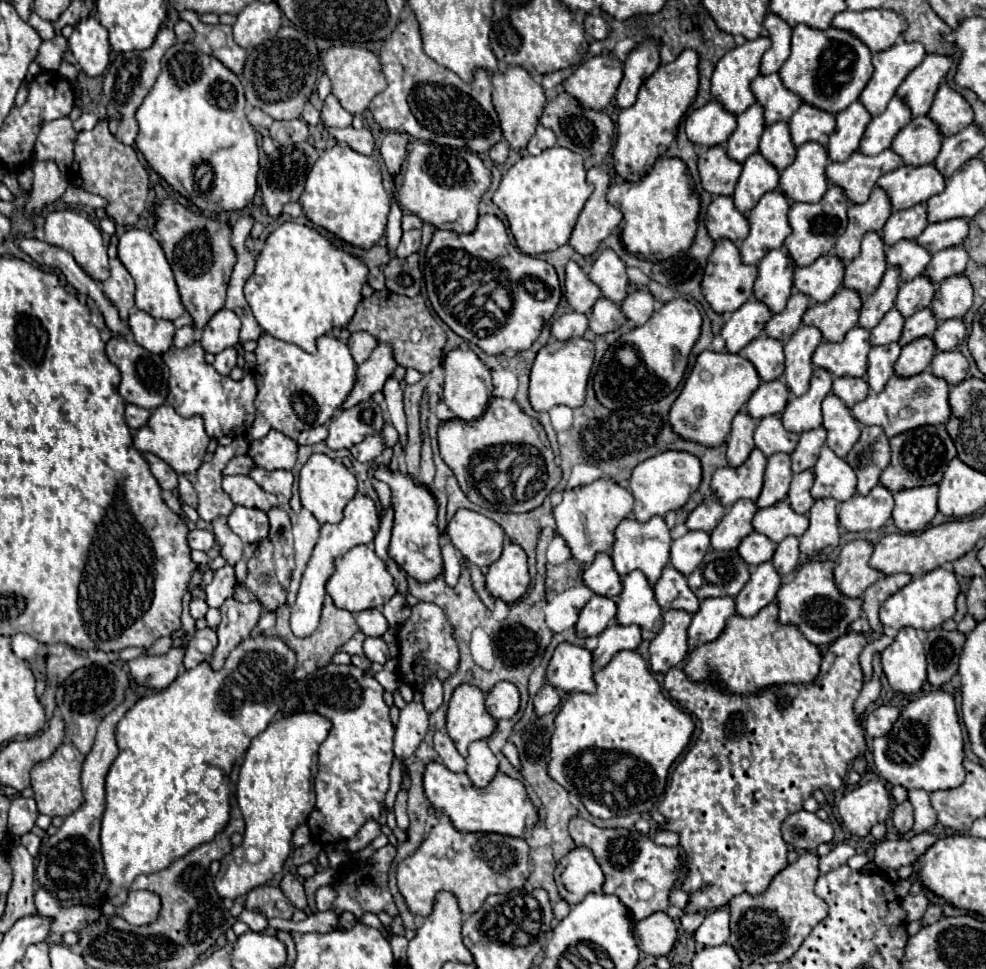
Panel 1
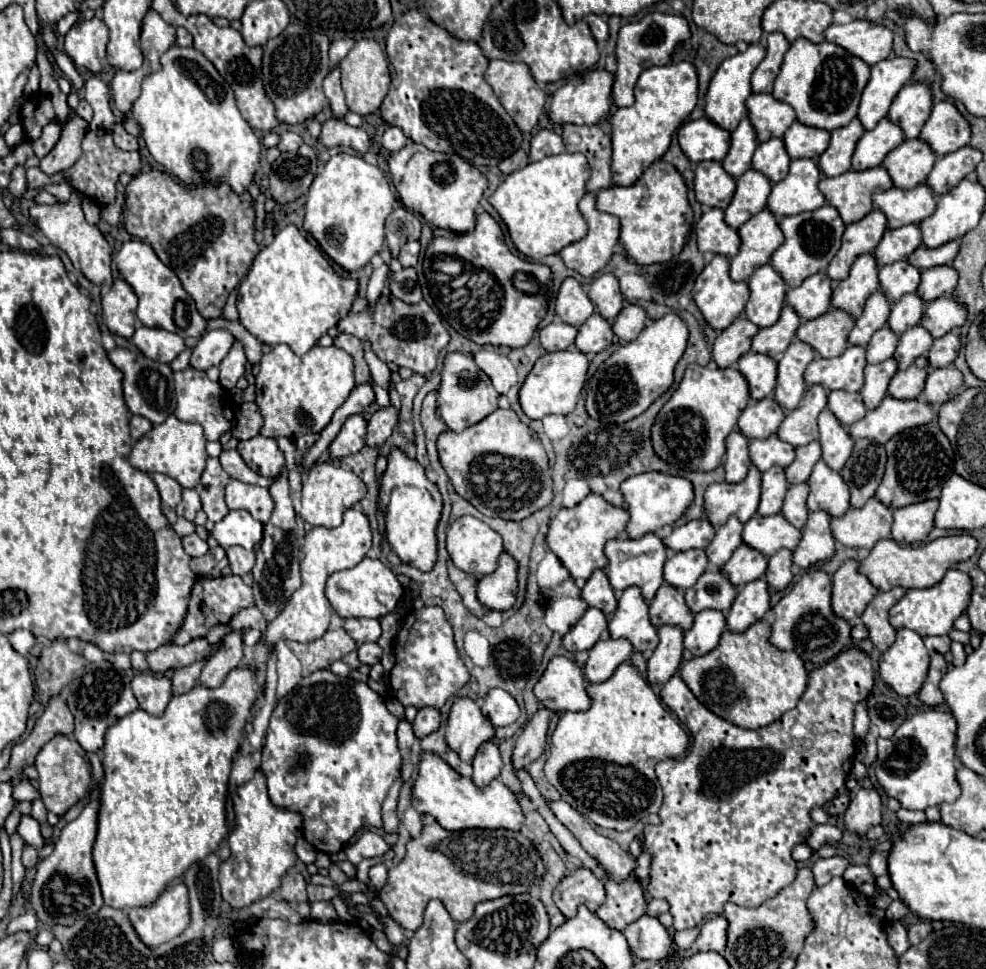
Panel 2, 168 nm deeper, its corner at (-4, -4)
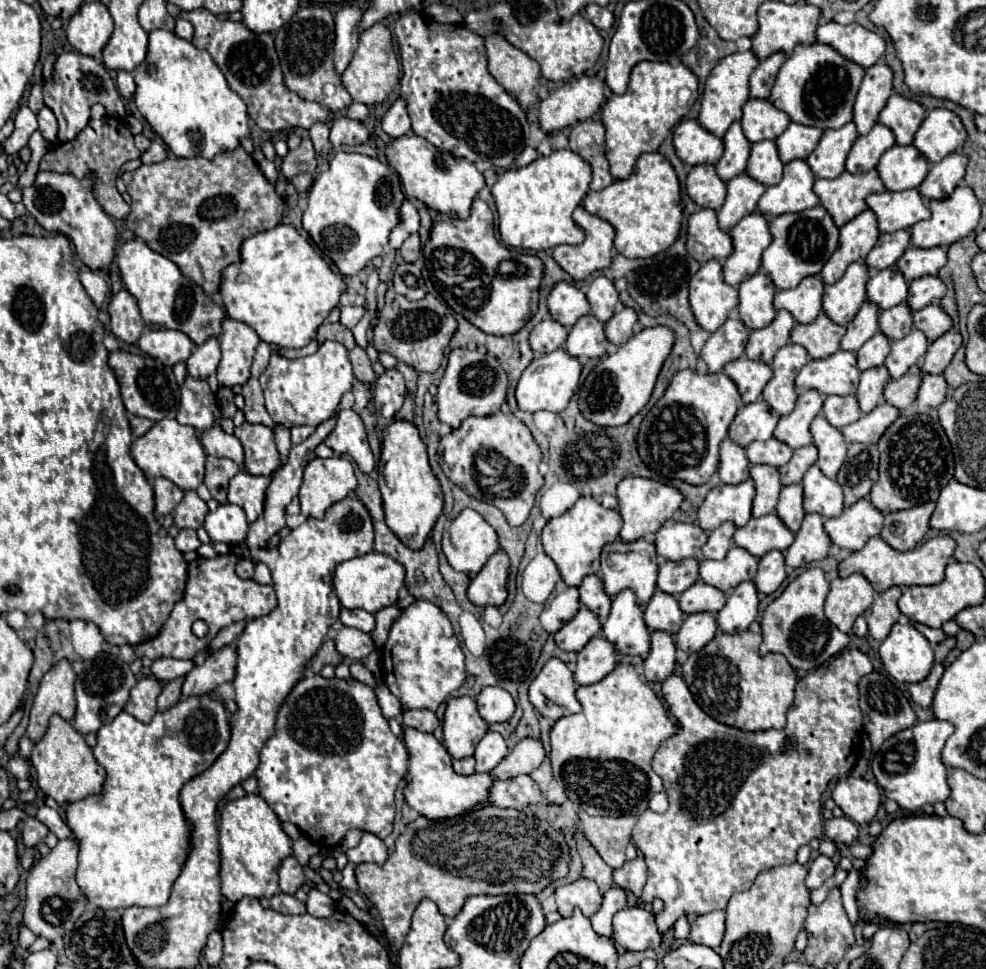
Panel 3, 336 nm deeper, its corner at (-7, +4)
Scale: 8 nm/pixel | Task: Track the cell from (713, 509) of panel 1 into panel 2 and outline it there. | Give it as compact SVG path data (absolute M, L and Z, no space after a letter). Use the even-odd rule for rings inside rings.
M702 518L674 528L670 536L662 538L662 542L672 552L686 552L696 548L706 548L712 542L712 536L714 536L712 524L706 518Z

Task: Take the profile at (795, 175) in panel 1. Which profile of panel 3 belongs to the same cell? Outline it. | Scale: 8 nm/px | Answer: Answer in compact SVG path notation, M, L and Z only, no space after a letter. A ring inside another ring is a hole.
M791 160L785 164L783 180L769 186L759 200L759 212L775 218L787 212L803 212L817 206L821 200L813 192L815 174L805 160Z

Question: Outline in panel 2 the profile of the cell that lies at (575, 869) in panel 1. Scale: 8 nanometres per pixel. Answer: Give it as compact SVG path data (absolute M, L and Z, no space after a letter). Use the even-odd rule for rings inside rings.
M580 868L578 872L566 876L553 892L556 906L567 919L576 915L580 904L584 904L592 912L598 910L600 904L604 904L604 898L604 882L598 880L588 868Z

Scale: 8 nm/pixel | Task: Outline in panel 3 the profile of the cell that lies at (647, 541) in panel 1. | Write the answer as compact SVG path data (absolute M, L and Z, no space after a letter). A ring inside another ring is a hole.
M639 538L635 542L615 540L607 544L601 552L601 572L599 574L603 578L603 586L609 596L615 596L621 590L631 588L637 594L637 602L645 606L657 588L657 570L659 570L659 556L657 556L655 544L645 538Z

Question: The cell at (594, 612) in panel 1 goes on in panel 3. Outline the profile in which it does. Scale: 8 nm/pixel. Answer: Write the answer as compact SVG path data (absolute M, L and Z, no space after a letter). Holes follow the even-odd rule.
M579 608L573 620L569 620L557 634L555 644L567 652L579 652L601 630L599 618L589 608Z

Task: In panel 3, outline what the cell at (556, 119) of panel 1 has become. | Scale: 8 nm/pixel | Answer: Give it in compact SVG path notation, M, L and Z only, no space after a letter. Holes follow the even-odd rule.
M583 120L569 132L569 148L589 162L593 170L591 190L603 190L613 182L605 158L605 126L599 120Z

